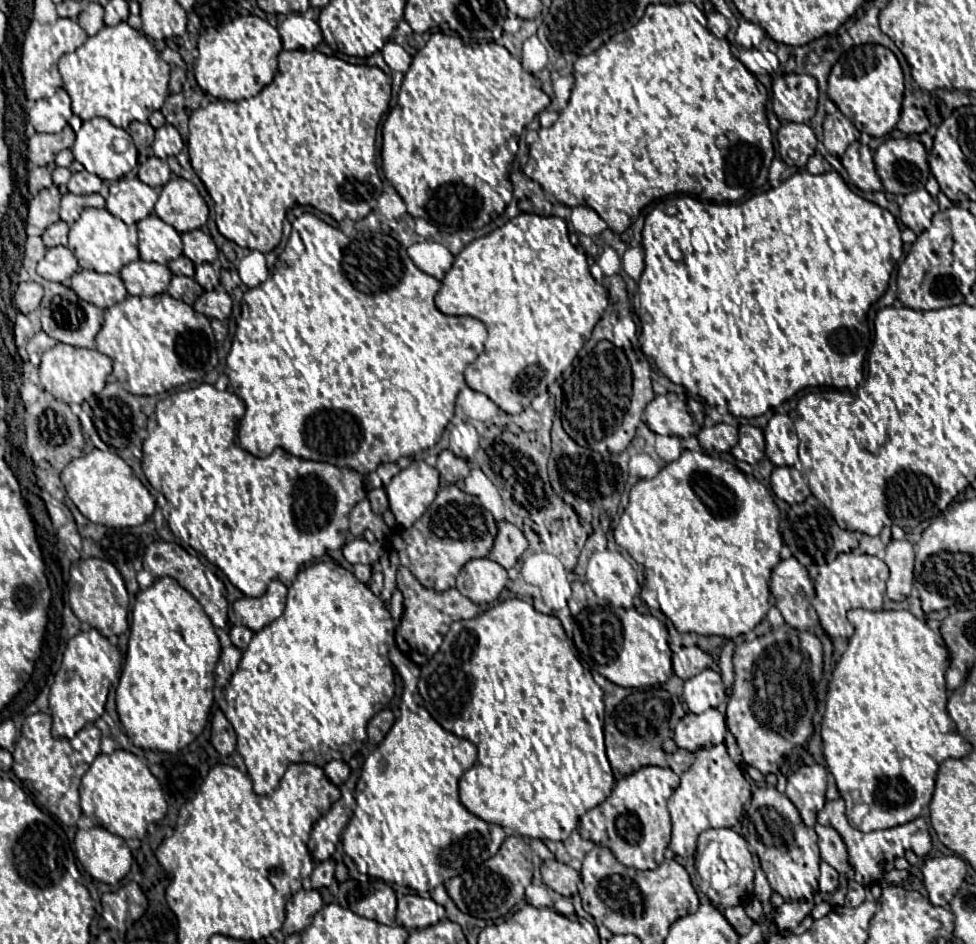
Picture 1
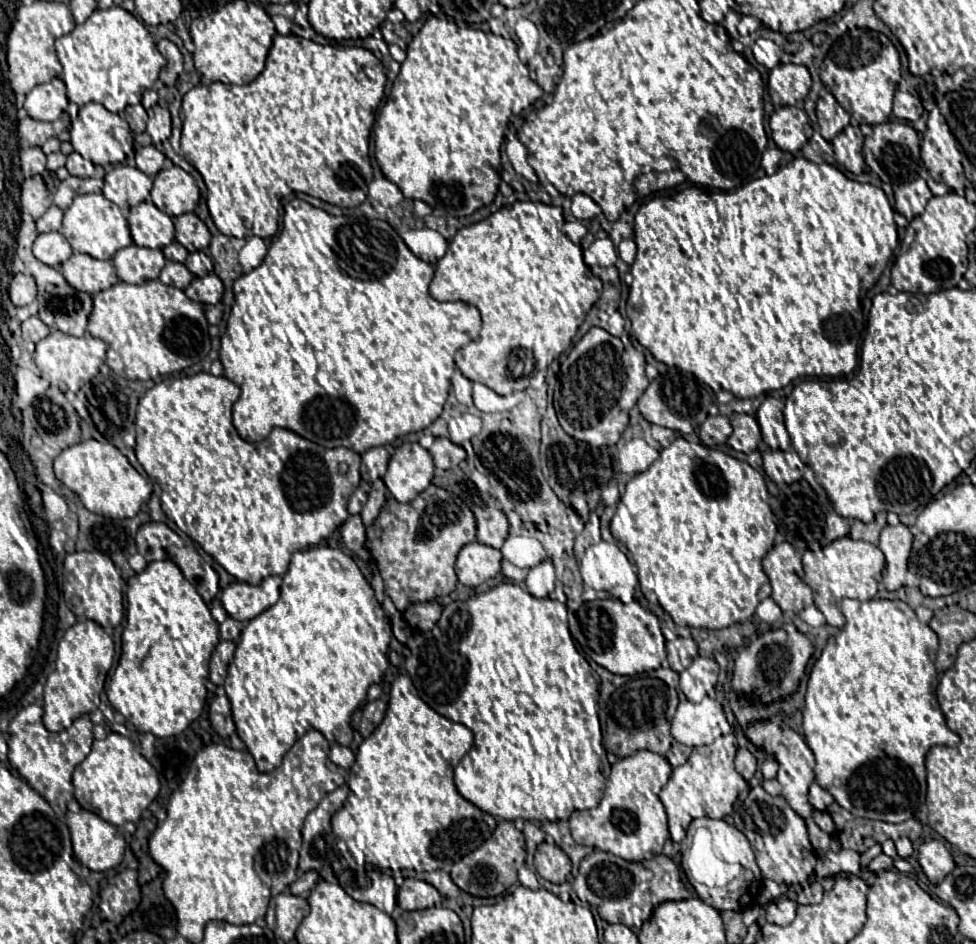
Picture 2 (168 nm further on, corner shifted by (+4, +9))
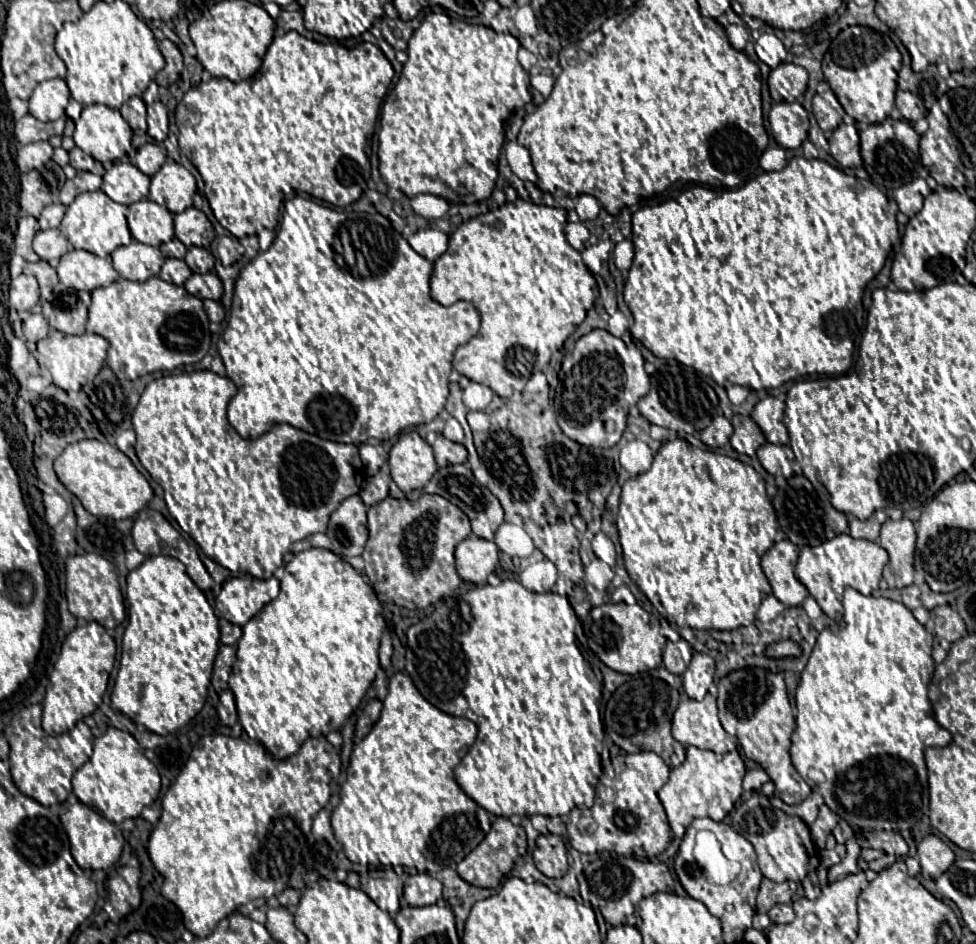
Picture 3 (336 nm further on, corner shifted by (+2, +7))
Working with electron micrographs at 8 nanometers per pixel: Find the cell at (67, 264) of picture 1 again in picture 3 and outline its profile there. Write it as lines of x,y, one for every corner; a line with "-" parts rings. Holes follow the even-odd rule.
40,230
34,236
34,252
46,262
60,260
68,250
70,242
60,230

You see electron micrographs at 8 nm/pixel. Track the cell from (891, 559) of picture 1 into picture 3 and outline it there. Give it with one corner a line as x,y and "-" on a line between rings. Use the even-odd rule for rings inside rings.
908,518
898,522
886,520
880,530
880,546
890,554
890,562
884,570
884,580
890,588
904,588
912,584
914,576
914,546
916,532

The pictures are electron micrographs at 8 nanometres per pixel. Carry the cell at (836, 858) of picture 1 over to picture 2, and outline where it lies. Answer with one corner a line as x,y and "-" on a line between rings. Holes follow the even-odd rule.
812,818
806,820
806,826
808,826
808,834
810,834
810,842
812,842
814,850
816,850
818,854
828,852
828,850
830,850
830,836
828,836
826,832
822,832

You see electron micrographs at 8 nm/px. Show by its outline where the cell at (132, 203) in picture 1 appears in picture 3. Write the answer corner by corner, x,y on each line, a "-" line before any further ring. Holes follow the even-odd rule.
116,162
104,174
102,192
114,202
130,206
148,196
148,186
150,186
150,176
140,172
134,164

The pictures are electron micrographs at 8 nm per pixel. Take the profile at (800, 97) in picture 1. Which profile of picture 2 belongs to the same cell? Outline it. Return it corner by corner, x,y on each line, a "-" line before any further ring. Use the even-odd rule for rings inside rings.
796,64
776,66
767,81
767,90
775,107
796,106
806,98
810,86
810,72

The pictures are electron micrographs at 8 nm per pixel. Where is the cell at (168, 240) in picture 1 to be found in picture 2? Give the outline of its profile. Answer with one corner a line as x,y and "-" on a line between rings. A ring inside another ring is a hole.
150,200
130,208
128,226
134,244
146,248
164,248
174,240
172,218
158,210

